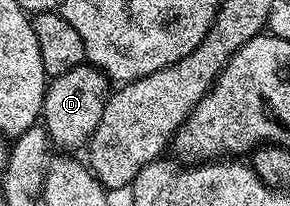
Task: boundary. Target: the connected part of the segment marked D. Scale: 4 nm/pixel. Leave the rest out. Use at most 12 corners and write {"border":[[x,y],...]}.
{"border":[[88,62],[52,76],[41,119],[65,153],[84,148],[111,80]]}

